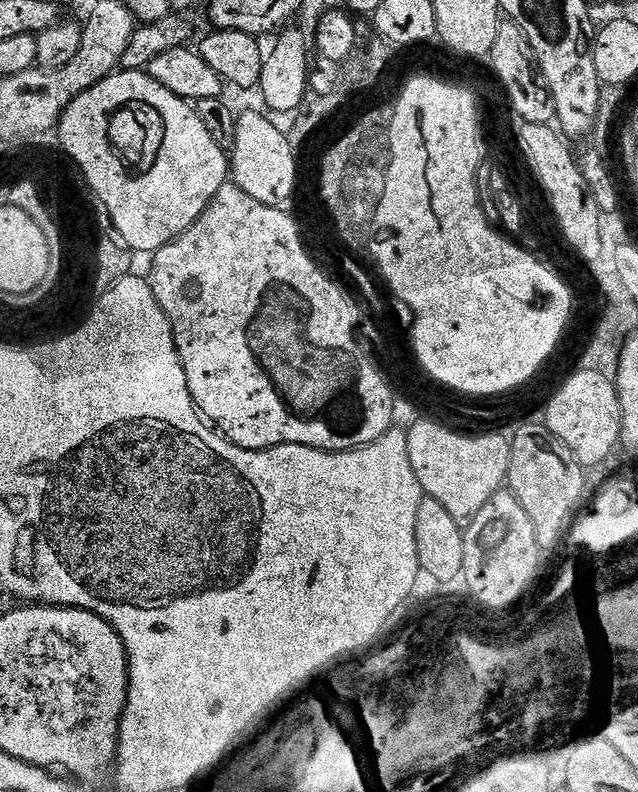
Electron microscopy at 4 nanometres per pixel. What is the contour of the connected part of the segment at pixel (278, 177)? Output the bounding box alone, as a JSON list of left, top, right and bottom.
[230,111,297,208]

